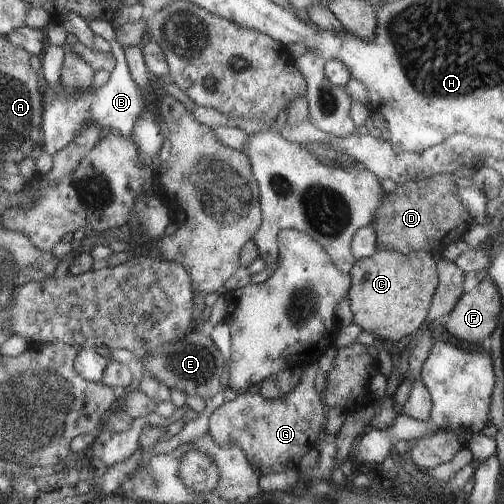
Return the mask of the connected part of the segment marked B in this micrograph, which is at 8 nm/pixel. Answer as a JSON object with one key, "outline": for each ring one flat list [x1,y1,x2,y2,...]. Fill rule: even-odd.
{"outline":[[93,20,87,23,87,27,94,34,109,42,109,51,116,58,115,66,110,70,108,80,97,88,91,90,69,89,61,86,59,82,53,86,49,84,41,94,41,118,40,118,40,145,43,153,52,155,54,152,67,146,75,134,87,124,97,124,102,131,117,130,121,136,129,136,133,124,145,110,155,110,156,102,164,95,162,83,139,88,131,80,125,62,122,46,115,42,114,27,105,20]]}

